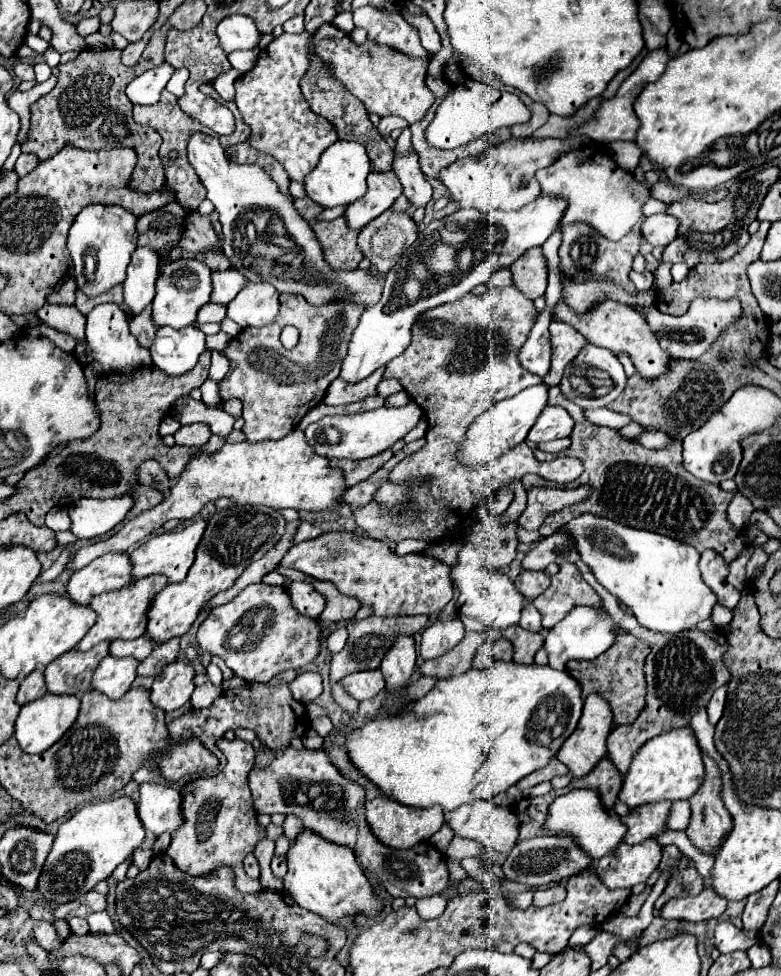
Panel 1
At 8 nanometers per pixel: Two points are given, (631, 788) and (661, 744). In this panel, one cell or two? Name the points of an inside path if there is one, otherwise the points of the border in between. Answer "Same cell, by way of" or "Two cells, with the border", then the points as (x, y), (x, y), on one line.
Same cell, by way of (650, 769)

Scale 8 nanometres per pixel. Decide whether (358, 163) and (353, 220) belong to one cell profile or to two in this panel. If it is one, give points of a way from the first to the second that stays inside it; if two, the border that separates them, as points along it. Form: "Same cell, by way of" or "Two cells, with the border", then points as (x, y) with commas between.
Two cells, with the border (346, 206), (366, 194), (367, 178), (372, 169)

